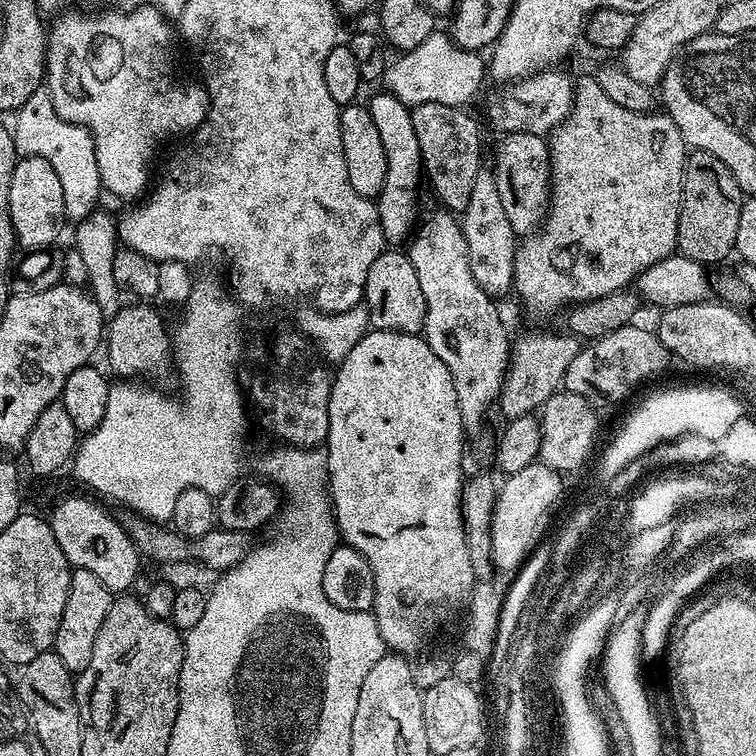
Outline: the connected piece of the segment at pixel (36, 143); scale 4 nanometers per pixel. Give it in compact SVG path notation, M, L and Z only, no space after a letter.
M41 86L21 108L14 113L16 125L11 125L12 141L16 147L17 157L37 156L46 158L50 166L54 166L54 174L58 174L58 182L62 182L62 202L64 214L69 221L85 220L91 212L97 211L96 204L102 197L104 183L98 170L98 158L94 148L94 138L80 124L72 124L69 120L61 120L52 111L52 96L47 87Z

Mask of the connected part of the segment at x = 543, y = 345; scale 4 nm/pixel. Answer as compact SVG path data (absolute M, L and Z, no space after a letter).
M528 332L525 336L518 337L517 340L515 337L508 357L508 372L504 376L504 389L500 392L498 401L498 412L500 408L501 414L506 418L505 421L513 422L520 417L535 413L563 385L566 366L574 362L574 354L578 354L582 347L577 337L571 334L563 335L555 336L552 332Z

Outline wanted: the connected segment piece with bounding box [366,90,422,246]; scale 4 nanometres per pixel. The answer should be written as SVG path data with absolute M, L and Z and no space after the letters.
M389 90L381 91L366 100L370 118L374 118L374 126L378 130L378 135L382 137L382 150L386 150L386 182L378 197L380 225L384 231L385 241L389 245L400 246L410 236L408 227L412 224L412 207L416 204L416 191L420 188L420 180L422 184L422 165L418 138L414 134L412 108L400 102Z

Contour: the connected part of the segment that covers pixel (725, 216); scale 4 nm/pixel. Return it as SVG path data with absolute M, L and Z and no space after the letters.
M692 150L684 161L684 181L680 199L680 217L676 247L679 255L705 266L716 264L736 251L738 218L742 218L742 206L746 193L734 174L714 154Z

